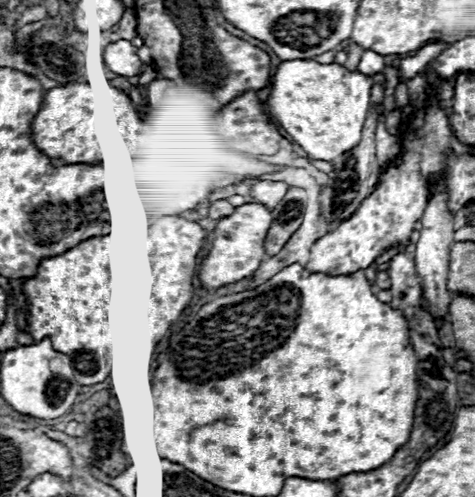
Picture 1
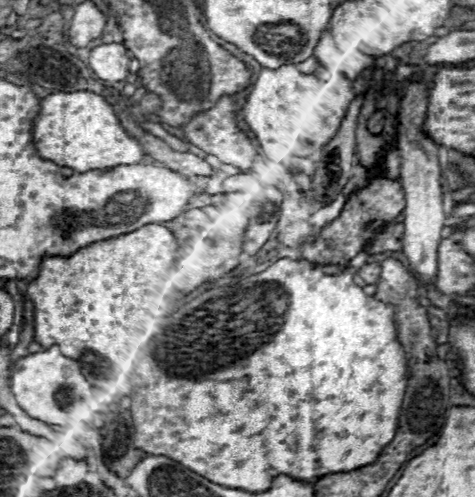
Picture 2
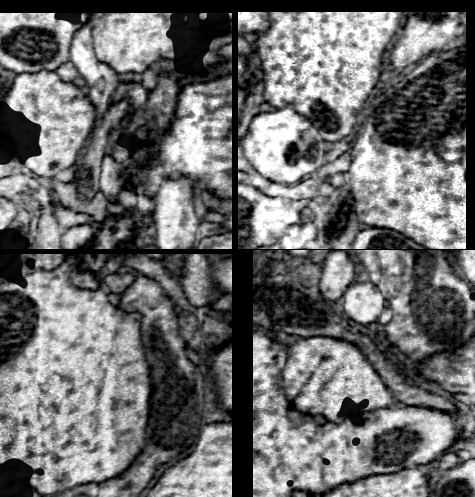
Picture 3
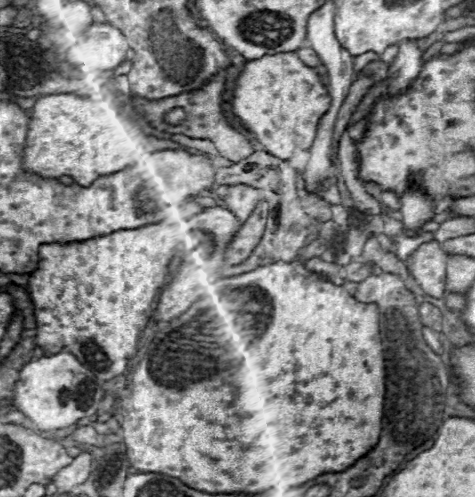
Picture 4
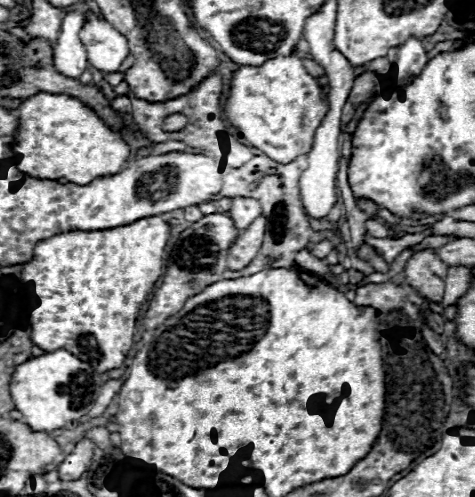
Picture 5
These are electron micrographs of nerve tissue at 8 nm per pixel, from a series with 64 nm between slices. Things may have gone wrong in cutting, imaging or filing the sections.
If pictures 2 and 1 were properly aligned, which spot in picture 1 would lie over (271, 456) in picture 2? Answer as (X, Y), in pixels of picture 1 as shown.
(275, 461)

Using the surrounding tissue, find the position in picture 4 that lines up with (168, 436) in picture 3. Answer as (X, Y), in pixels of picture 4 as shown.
(409, 426)

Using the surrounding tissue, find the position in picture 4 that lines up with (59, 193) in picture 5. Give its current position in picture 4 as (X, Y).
(61, 198)

